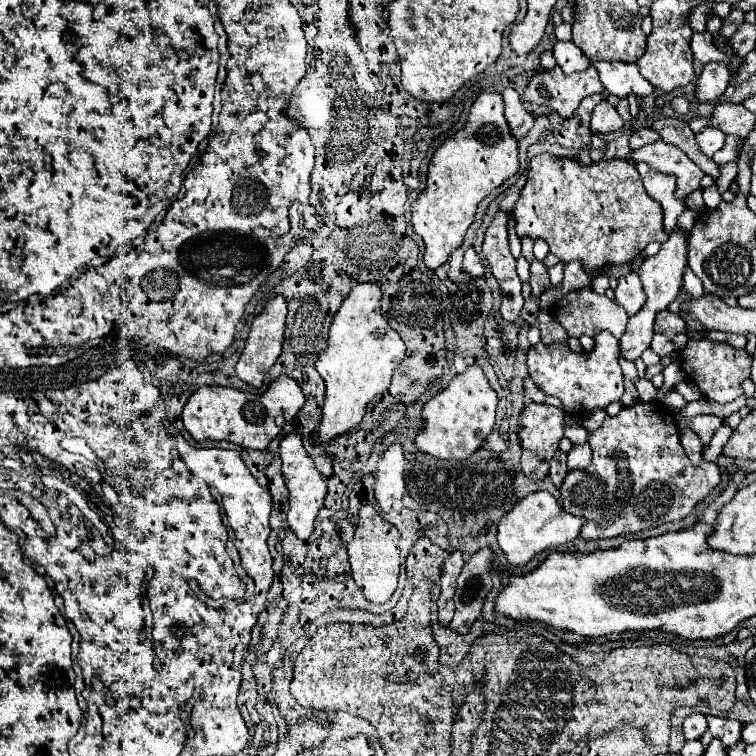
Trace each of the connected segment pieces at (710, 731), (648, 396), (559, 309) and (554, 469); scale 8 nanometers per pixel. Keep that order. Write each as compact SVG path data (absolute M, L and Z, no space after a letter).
M707 716L709 728L701 736L701 744L707 746L713 738L719 738L725 748L735 746L741 740L741 722L729 720L729 718L719 718L719 716Z
M650 380L635 381L635 386L639 394L639 399L643 402L652 402L656 399L657 388L655 388Z
M581 288L581 290L569 292L561 300L557 300L553 306L553 316L563 324L567 334L575 336L575 338L579 338L583 334L595 336L599 330L607 330L616 338L621 338L626 329L627 320L629 320L627 312L615 300L609 300L605 294L599 296L591 288Z
M557 452L557 456L553 456L553 460L551 460L549 478L559 488L563 484L563 478L565 476L567 476L567 454L565 452Z

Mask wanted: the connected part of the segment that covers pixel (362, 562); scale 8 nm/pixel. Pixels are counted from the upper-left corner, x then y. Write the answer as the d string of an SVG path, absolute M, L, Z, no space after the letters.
M363 506L359 512L359 524L355 528L355 534L347 542L347 554L349 554L349 564L351 564L351 576L355 584L361 588L363 596L375 604L387 602L397 588L399 566L401 566L399 530L393 524L385 522L375 512L373 506Z

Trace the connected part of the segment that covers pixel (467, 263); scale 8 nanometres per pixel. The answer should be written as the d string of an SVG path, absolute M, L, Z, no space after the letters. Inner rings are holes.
M467 248L467 250L465 250L463 268L461 268L461 270L463 270L465 274L469 274L469 276L483 276L485 266L483 266L483 262L479 260L479 256L475 254L473 248Z

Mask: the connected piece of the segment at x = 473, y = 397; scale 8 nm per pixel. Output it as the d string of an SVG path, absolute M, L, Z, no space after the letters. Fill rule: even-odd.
M469 366L463 374L457 374L447 388L423 404L423 428L415 436L417 450L425 454L441 454L443 460L469 458L491 434L495 424L495 408L497 394L491 390L483 370L479 366Z

